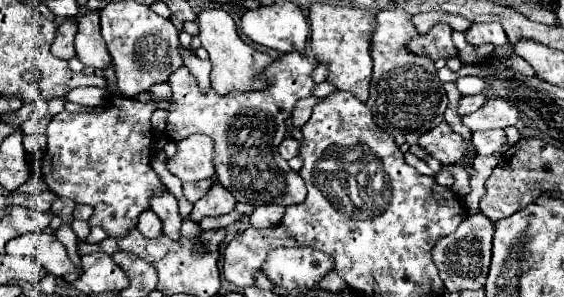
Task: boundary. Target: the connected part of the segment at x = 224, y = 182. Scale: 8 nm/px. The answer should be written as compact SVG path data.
M286 53L274 61L264 73L272 85L266 91L246 91L242 95L214 95L214 89L200 93L192 73L180 67L170 75L168 83L176 93L176 131L166 131L170 141L182 141L193 133L204 133L214 141L214 167L222 187L226 187L238 203L252 205L294 205L306 199L306 185L278 153L280 141L288 131L288 117L298 99L312 95L314 61L300 53Z

